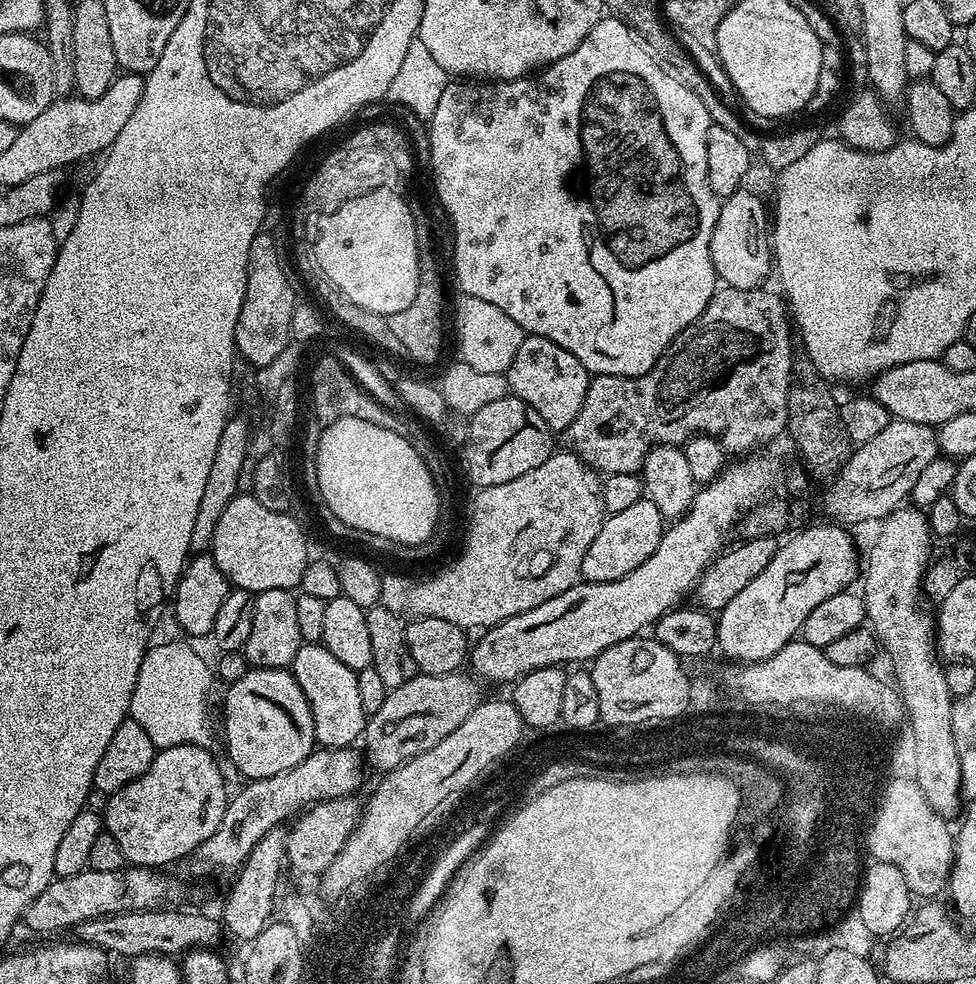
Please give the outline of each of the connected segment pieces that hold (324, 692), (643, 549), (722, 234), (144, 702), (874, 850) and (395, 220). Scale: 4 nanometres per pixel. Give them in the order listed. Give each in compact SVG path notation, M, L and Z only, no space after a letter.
M301 643L298 654L294 654L290 671L302 694L306 694L306 702L314 718L317 745L321 748L353 747L363 737L366 723L362 698L358 694L357 672L338 662L338 658L334 658L334 654L330 654L330 650L323 643Z
M647 498L634 502L627 510L605 515L604 524L598 530L594 542L590 542L590 550L586 550L586 558L582 558L581 577L587 583L614 582L618 578L626 578L630 570L638 570L654 550L658 550L658 542L664 537L666 521L664 516Z
M741 190L723 197L718 222L714 222L714 234L710 234L710 258L717 277L729 288L759 288L768 272L770 276L774 268L770 216L764 213L764 204L754 193Z
M153 643L142 658L138 682L128 707L130 718L146 730L157 750L183 744L208 748L212 740L212 724L208 721L208 691L214 672L188 644Z
M903 778L902 780L896 781L895 783L891 784L890 789L887 790L887 795L884 795L883 807L880 808L879 817L876 819L874 834L872 837L869 838L867 842L867 853L871 853L873 855L872 858L881 864L887 864L890 860L892 860L890 866L898 866L898 870L902 870L902 878L906 878L906 886L908 887L909 884L912 884L910 890L912 891L913 897L939 897L936 895L938 895L939 892L943 893L945 891L948 882L948 877L952 875L952 868L946 868L946 858L954 858L954 836L951 831L948 833L948 828L944 824L947 824L945 817L942 817L938 813L936 813L935 810L933 810L933 808L930 806L930 802L926 802L926 794L921 790L921 788L917 786L915 779Z
M376 191L373 196L368 194L364 199L348 204L331 219L321 219L320 229L316 232L315 267L324 271L323 279L373 317L387 318L398 314L398 310L406 310L406 306L414 302L414 294L418 290L419 254L415 242L415 224L411 217L412 208L404 199L401 194Z

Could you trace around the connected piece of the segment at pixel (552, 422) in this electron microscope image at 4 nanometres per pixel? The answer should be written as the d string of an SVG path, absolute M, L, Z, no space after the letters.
M525 335L522 346L518 346L518 354L514 354L514 362L510 362L506 375L511 395L517 396L519 400L526 402L526 406L532 407L541 416L542 422L546 422L546 426L552 428L553 433L567 433L570 422L574 422L574 418L578 418L578 410L582 410L582 402L586 402L590 373L582 366L582 362L578 362L578 358L574 358L574 354L570 354L570 350L562 350L558 342L550 342L550 338L545 336Z

